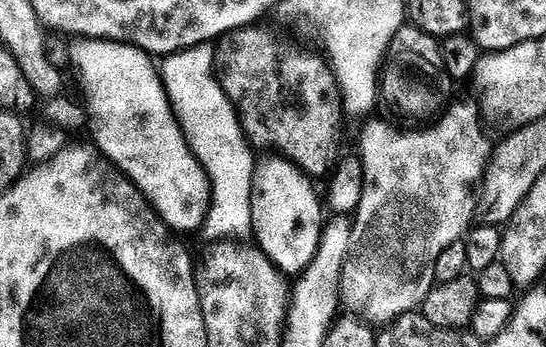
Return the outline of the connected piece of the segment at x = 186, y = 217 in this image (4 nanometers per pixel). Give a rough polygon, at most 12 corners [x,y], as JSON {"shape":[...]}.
{"shape":[[86,40],[93,145],[175,232],[212,187],[155,59]]}

